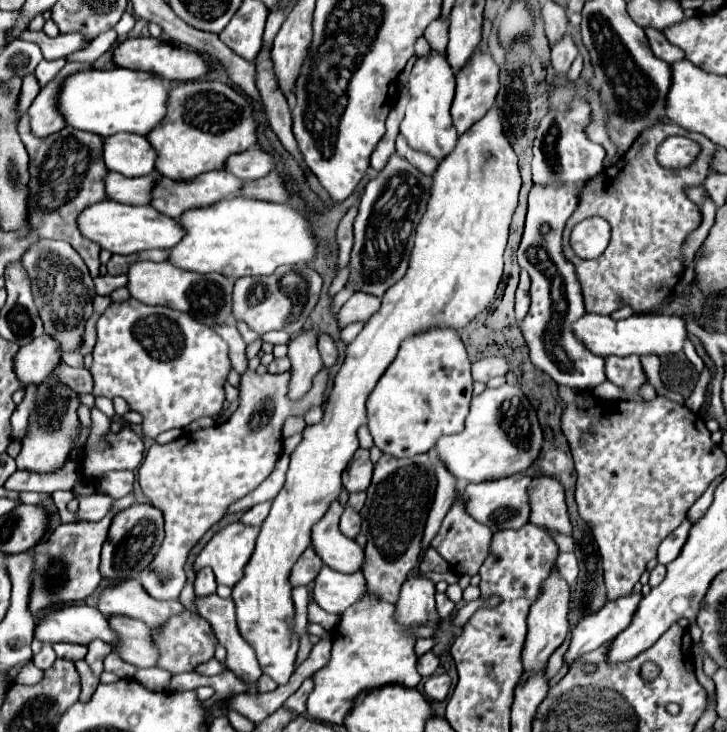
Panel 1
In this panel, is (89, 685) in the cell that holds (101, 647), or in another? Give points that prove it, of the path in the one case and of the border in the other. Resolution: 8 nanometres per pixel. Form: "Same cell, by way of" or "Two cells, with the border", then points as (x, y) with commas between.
Two cells, with the border (84, 659), (88, 663), (90, 670), (92, 670), (92, 672), (94, 673), (94, 676), (100, 679)

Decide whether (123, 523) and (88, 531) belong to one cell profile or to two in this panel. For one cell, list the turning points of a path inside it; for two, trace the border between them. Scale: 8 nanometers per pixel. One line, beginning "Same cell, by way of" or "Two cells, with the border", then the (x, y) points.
Two cells, with the border (103, 579), (99, 571), (99, 565), (101, 549), (108, 537), (109, 527), (114, 516), (119, 511), (125, 510), (135, 503)

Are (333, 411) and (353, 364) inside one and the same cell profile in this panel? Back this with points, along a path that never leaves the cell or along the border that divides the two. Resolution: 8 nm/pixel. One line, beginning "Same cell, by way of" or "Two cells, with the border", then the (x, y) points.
Same cell, by way of (345, 381)

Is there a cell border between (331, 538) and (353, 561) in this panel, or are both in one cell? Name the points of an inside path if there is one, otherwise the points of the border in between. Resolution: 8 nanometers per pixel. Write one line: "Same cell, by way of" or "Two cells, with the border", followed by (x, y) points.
Same cell, by way of (342, 550)

